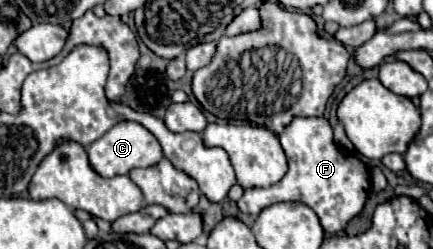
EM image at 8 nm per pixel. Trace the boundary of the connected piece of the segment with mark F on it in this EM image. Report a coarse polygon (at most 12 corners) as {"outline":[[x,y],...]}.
{"outline":[[298,117],[280,135],[288,173],[246,189],[238,209],[274,203],[316,211],[342,231],[370,191],[326,117]]}

